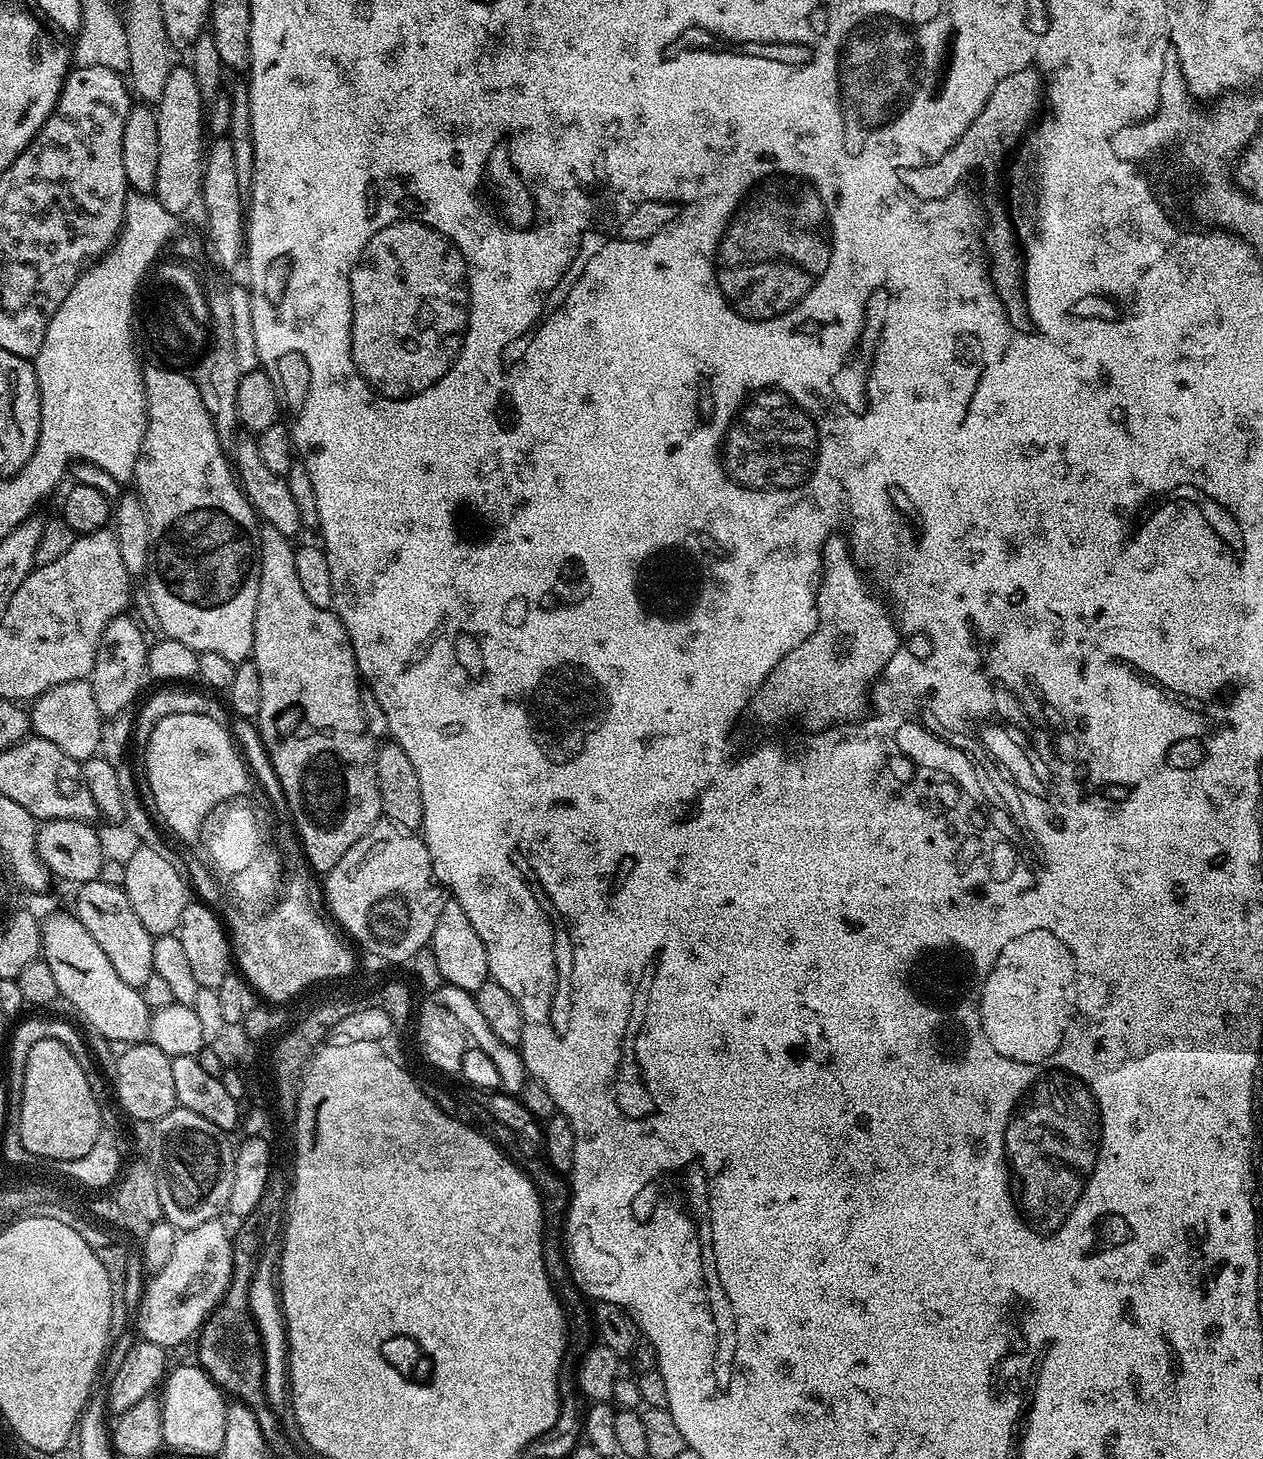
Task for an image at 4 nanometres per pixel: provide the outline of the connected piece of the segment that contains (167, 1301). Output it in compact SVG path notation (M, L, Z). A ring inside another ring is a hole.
M217 1218L202 1222L202 1226L185 1228L174 1242L174 1251L170 1254L162 1270L151 1273L144 1285L144 1297L140 1299L139 1335L145 1340L173 1350L199 1333L205 1318L220 1303L232 1277L232 1237L230 1228Z

